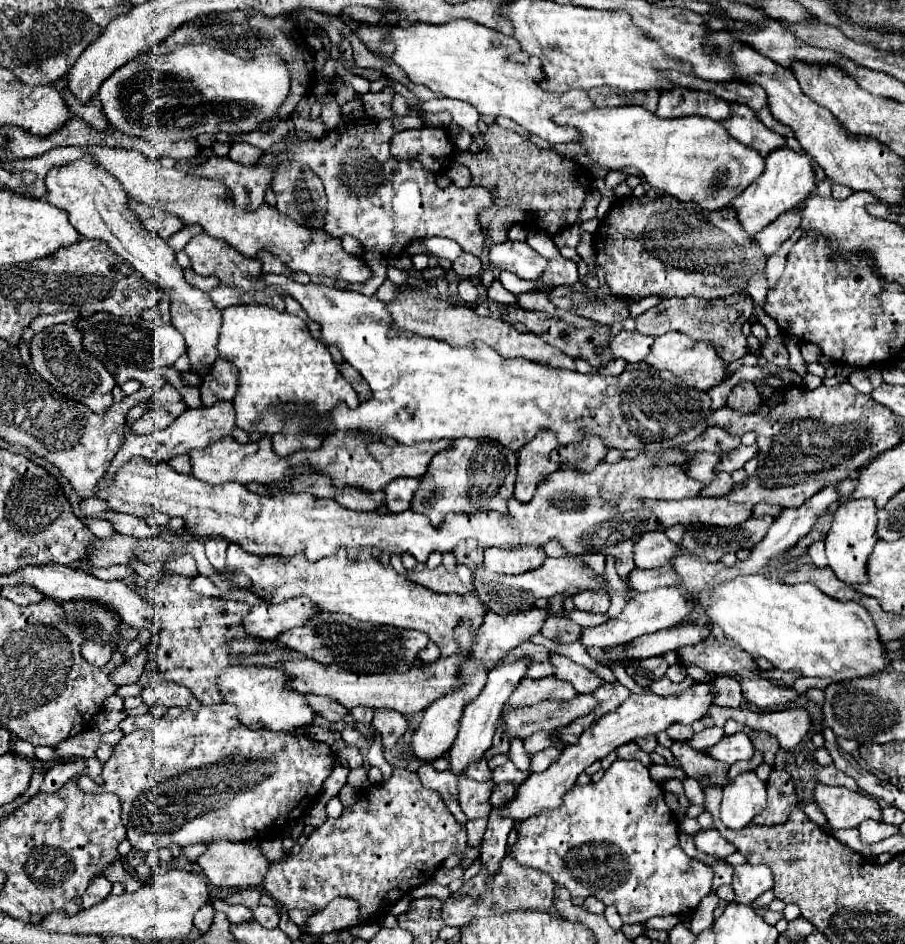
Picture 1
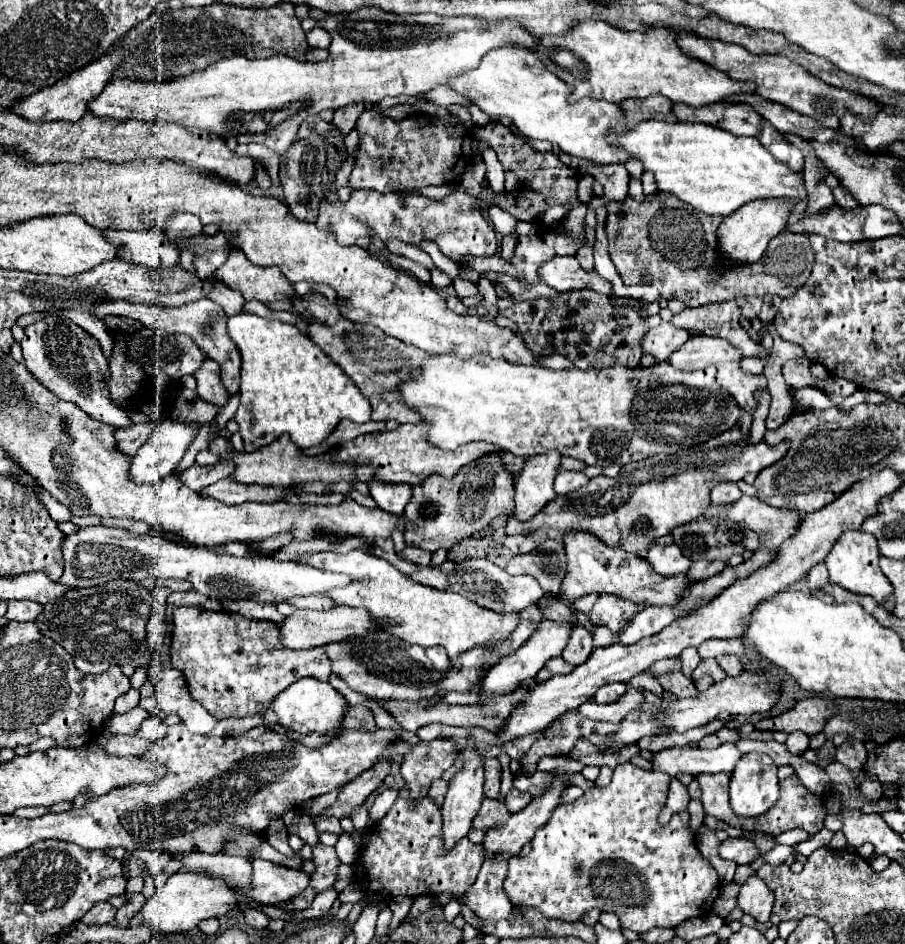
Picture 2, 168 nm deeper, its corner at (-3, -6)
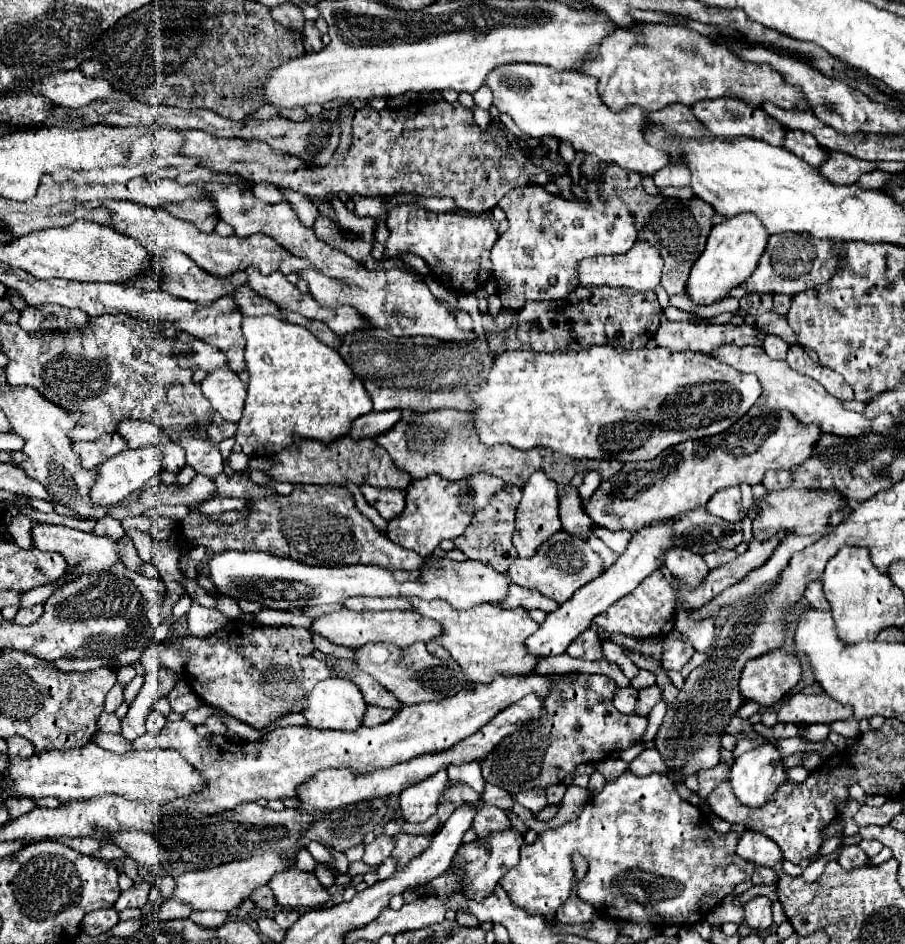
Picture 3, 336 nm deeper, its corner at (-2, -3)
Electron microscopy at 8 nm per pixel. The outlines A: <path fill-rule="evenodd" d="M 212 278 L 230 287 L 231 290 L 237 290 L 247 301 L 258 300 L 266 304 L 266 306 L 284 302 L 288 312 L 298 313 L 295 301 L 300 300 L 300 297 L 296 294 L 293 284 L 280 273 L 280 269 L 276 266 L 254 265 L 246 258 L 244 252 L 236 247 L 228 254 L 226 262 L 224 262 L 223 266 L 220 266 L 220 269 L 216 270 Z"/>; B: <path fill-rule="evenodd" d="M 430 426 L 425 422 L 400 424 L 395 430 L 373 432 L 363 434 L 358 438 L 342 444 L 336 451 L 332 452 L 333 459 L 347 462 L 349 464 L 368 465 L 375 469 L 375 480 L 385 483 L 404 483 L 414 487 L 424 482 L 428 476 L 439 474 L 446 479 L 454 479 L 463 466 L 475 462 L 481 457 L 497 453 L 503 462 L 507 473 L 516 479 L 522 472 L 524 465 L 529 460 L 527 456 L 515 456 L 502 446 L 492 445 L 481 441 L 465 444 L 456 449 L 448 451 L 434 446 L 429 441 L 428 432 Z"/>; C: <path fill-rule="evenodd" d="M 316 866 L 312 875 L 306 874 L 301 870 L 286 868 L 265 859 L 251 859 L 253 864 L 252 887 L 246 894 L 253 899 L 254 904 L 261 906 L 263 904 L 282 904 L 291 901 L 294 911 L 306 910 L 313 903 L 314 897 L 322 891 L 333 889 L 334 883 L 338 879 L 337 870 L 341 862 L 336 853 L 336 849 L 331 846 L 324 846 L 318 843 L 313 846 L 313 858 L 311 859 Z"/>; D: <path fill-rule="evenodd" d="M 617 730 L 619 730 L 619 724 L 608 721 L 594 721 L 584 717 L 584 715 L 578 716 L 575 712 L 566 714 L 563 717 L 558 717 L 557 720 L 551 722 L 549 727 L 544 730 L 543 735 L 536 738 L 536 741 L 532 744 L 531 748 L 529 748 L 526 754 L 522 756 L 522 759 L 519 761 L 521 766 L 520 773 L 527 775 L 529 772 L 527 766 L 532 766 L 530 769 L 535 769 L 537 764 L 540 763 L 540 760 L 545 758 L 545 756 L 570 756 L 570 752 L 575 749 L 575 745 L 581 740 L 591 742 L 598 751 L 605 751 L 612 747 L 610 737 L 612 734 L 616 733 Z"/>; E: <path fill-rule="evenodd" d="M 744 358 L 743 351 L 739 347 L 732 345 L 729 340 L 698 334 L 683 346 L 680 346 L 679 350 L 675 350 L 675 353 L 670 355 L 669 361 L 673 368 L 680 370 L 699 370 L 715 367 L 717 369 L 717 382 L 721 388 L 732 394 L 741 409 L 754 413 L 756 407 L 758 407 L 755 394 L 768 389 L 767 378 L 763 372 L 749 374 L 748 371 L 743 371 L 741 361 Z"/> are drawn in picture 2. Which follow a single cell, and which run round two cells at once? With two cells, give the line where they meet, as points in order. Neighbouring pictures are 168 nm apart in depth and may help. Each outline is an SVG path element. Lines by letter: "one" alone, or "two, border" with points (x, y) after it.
A: one
B: one
C: two, border (310, 875), (307, 885), (290, 900)
D: one
E: one

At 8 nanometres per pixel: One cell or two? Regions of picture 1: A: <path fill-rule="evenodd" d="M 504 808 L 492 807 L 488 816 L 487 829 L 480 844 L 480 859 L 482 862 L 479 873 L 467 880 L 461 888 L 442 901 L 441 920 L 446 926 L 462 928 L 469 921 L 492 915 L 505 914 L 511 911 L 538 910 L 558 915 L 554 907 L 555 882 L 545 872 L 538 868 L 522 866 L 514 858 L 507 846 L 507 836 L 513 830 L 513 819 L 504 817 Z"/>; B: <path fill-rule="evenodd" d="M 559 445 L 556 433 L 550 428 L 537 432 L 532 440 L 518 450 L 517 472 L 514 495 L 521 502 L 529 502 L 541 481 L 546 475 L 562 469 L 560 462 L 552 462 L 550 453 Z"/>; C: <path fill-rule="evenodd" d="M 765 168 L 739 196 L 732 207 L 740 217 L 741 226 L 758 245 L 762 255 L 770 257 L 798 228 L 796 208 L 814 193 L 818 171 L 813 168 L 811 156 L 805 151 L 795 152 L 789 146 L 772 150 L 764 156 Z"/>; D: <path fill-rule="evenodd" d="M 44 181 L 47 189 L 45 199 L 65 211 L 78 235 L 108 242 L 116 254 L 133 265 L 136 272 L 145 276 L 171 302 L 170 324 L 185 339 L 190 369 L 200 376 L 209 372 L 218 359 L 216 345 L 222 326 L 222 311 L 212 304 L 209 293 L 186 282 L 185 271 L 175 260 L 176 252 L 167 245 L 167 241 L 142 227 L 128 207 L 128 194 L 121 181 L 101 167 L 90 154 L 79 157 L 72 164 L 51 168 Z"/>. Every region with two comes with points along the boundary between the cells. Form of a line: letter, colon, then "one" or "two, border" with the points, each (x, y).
A: two, border (510, 851), (500, 860), (498, 867), (493, 872), (489, 872), (483, 864)
B: one
C: two, border (794, 210), (790, 208), (777, 215), (766, 226), (757, 231), (753, 235), (754, 238)
D: one

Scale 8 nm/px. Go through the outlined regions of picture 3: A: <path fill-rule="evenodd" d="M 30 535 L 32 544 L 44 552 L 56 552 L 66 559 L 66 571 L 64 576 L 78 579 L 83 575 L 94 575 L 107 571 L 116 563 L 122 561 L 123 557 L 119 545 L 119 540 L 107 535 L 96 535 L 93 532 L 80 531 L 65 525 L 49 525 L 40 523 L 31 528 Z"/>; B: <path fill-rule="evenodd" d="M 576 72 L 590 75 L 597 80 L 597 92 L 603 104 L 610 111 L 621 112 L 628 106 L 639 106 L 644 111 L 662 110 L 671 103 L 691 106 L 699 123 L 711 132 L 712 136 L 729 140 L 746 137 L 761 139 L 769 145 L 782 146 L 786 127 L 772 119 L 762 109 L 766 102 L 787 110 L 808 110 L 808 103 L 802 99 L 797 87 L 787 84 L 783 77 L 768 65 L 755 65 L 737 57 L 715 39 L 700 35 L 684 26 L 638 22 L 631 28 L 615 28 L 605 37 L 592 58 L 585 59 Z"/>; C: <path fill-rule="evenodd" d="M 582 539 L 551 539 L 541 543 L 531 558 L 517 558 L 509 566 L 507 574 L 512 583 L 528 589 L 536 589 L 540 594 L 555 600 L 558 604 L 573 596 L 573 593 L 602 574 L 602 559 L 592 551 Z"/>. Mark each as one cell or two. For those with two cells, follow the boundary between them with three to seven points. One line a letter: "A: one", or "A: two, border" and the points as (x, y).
A: one
B: two, border (691, 106), (703, 99), (735, 97), (740, 98), (751, 107), (761, 108)
C: one

